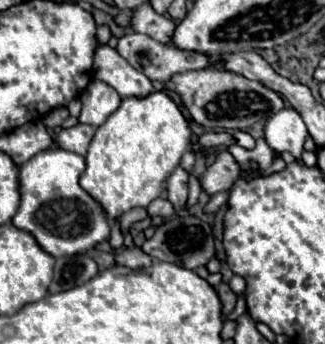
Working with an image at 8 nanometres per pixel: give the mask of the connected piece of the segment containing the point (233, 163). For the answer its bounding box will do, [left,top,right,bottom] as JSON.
[201,152,241,194]

